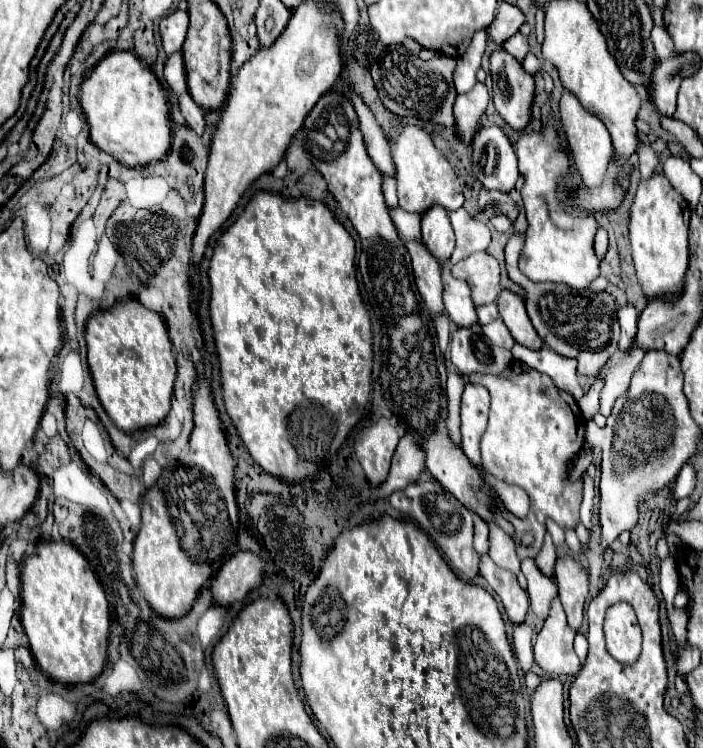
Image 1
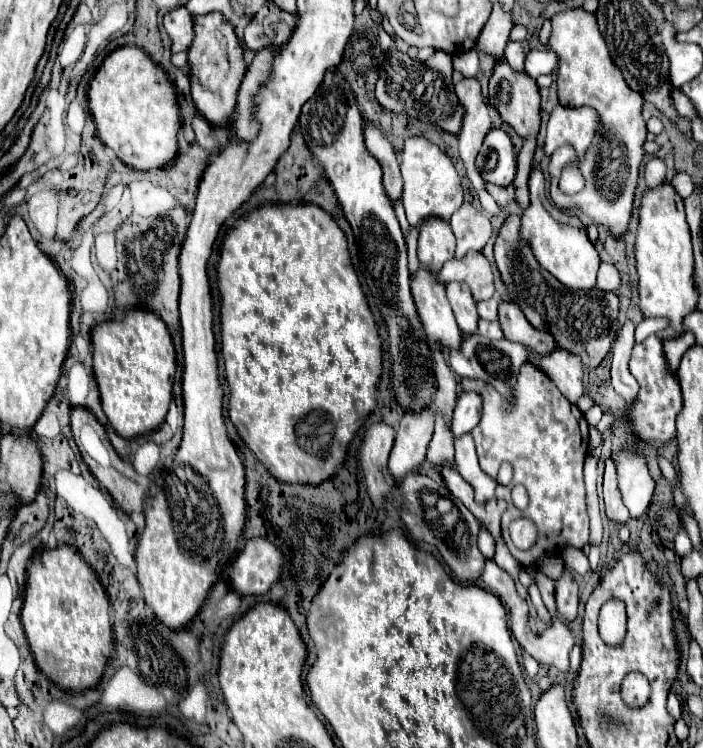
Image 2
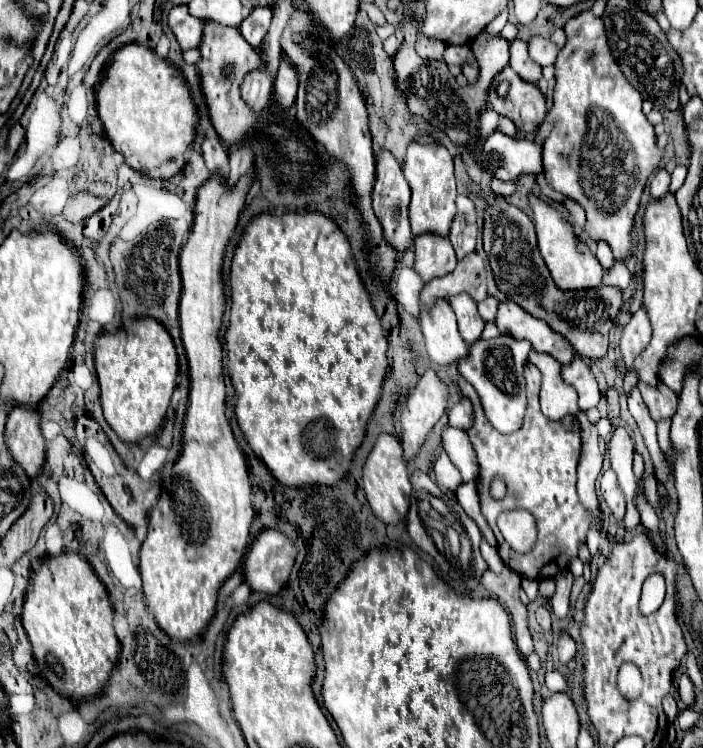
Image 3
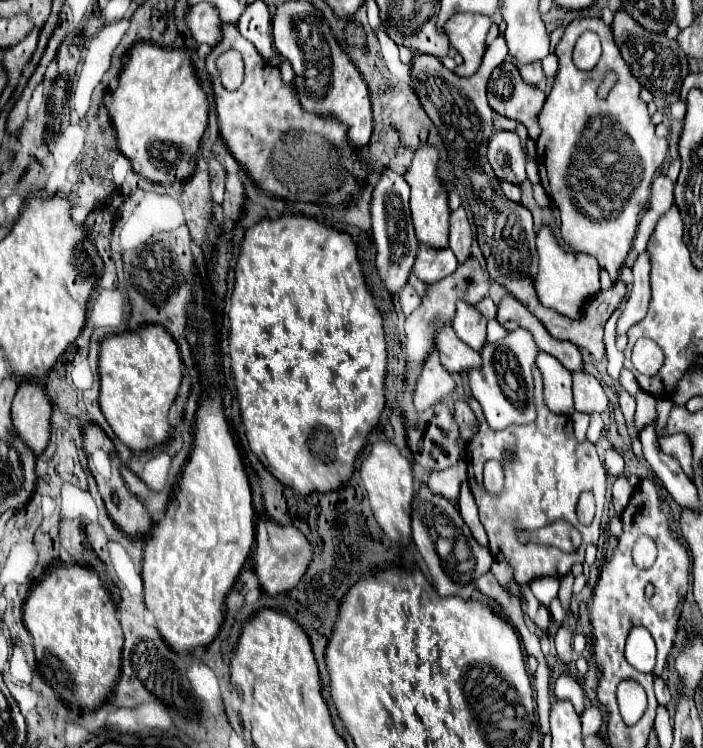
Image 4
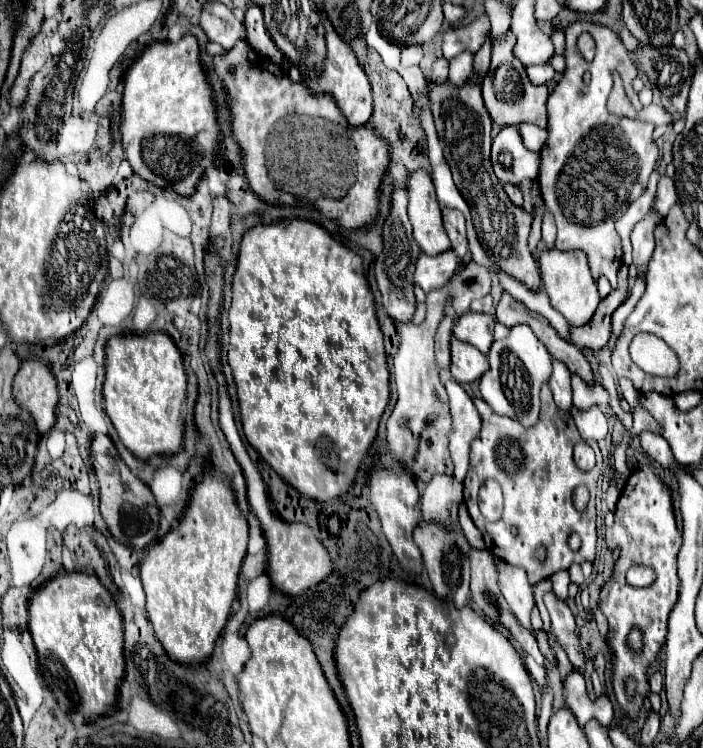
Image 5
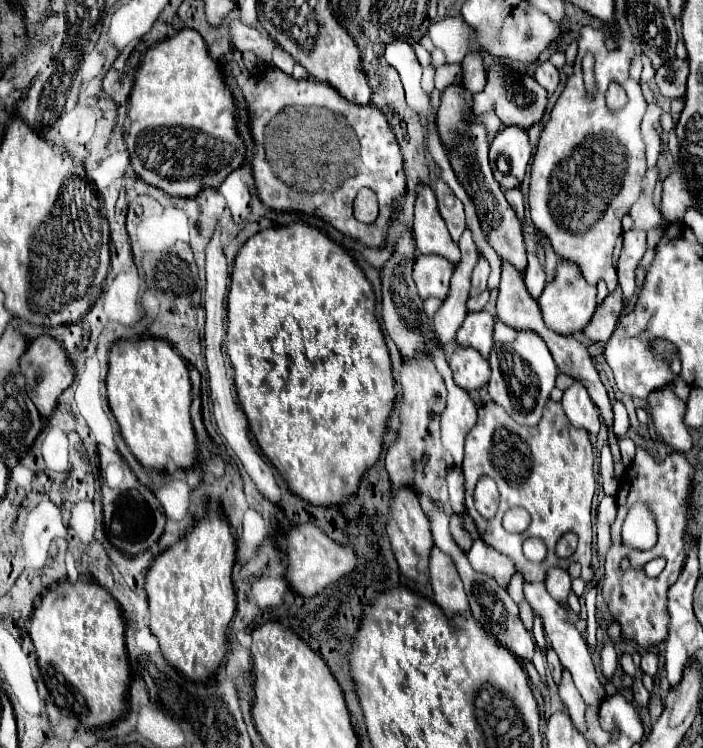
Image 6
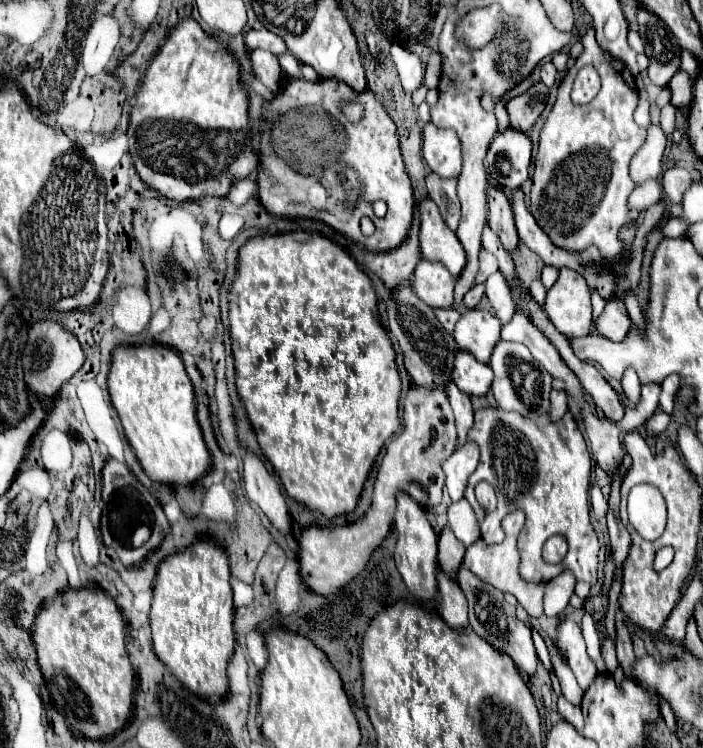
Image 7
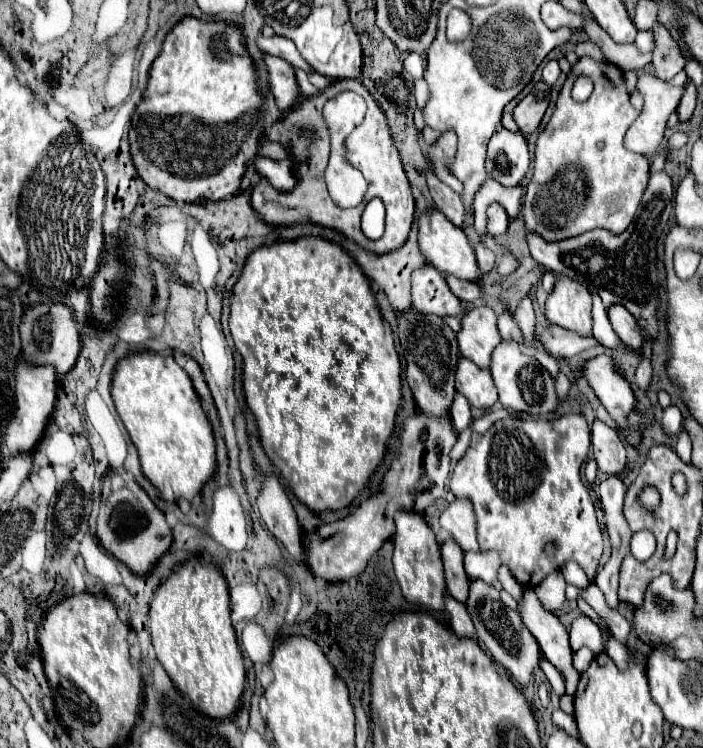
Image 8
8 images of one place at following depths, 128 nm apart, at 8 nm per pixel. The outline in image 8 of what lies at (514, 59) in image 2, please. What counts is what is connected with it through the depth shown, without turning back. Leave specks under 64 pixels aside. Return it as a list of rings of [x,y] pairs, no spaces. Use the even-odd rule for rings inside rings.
[[[548,60],[546,66],[544,66],[544,70],[542,70],[542,80],[544,80],[546,84],[554,84],[554,82],[558,80],[558,76],[560,76],[558,60]]]

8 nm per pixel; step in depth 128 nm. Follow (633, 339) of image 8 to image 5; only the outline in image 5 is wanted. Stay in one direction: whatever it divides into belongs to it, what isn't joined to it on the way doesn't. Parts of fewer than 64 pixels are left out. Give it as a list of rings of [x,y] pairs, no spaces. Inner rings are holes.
[[[624,264],[618,272],[618,288],[612,290],[604,300],[600,300],[596,314],[592,316],[592,320],[584,326],[572,328],[572,342],[576,346],[586,346],[592,348],[594,352],[598,352],[600,348],[604,348],[610,340],[610,320],[614,310],[626,300],[628,296],[628,266]]]

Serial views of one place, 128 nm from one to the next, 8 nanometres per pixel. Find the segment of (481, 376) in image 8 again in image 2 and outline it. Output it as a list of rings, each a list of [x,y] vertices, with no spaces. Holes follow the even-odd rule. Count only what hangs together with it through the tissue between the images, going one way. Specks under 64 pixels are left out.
[[[418,270],[412,276],[410,290],[428,340],[436,342],[442,350],[458,350],[462,344],[462,332],[454,320],[444,284],[436,284],[436,274]]]

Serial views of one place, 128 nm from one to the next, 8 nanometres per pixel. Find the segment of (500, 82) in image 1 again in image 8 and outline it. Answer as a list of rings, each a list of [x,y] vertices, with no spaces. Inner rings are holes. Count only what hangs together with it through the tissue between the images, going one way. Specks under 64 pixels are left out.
[[[540,80],[534,84],[530,94],[522,98],[514,108],[514,120],[524,134],[532,134],[540,126],[540,120],[548,104],[550,104],[550,86],[544,80]]]

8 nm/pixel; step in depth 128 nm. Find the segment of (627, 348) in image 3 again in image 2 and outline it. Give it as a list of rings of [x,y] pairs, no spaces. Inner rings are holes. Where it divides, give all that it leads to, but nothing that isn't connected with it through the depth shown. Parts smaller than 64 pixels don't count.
[[[652,334],[644,342],[634,344],[628,364],[632,376],[640,384],[640,394],[636,398],[636,404],[630,404],[630,422],[634,434],[638,434],[644,440],[650,440],[654,446],[666,444],[676,434],[676,414],[682,408],[682,394],[676,376],[668,372],[662,342]]]

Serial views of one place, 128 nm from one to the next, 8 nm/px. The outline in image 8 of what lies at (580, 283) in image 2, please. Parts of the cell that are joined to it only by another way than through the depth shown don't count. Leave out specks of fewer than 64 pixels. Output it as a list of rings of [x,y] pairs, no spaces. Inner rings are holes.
[[[560,276],[546,300],[544,316],[548,322],[580,336],[592,336],[592,296],[568,276]]]

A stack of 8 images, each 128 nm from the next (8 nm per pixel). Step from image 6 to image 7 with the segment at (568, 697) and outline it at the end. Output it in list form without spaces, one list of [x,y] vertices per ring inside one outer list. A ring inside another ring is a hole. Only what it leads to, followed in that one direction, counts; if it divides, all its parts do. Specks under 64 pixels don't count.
[[[559,696],[558,698],[558,712],[560,712],[560,714],[564,716],[564,720],[570,722],[578,732],[582,730],[584,720],[582,720],[582,712],[580,712],[580,708],[574,704],[570,704],[564,696]]]

